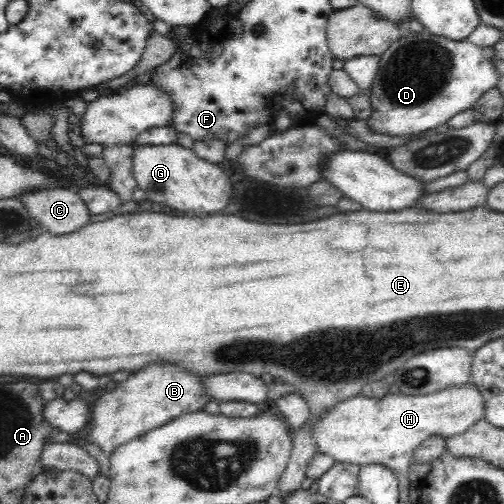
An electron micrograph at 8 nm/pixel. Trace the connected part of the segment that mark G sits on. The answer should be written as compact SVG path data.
M133 145L132 173L137 187L144 191L148 200L170 206L187 214L211 214L223 209L230 202L232 184L218 165L201 160L195 153L179 145Z

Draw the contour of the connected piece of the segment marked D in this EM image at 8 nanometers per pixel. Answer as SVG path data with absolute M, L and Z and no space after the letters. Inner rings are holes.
M426 30L420 34L406 34L381 54L377 75L369 89L372 113L366 121L366 126L370 131L378 132L375 134L406 136L418 135L448 123L452 116L474 106L486 90L497 86L499 78L496 77L490 58L494 58L494 47L484 50L466 40L453 41Z

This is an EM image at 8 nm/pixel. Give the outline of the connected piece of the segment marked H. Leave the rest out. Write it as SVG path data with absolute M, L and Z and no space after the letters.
M472 384L423 396L401 395L392 390L380 400L360 395L340 401L315 422L311 435L317 452L333 456L338 463L384 464L391 468L399 480L401 496L407 498L411 487L407 467L415 448L434 435L444 439L458 436L484 418L484 397Z

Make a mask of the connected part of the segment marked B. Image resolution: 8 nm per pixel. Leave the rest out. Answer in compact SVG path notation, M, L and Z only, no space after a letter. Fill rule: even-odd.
M152 364L132 372L128 380L120 382L113 391L106 392L94 402L84 446L90 444L110 456L116 448L146 431L158 428L181 414L202 411L208 399L198 375L176 368L176 365Z

